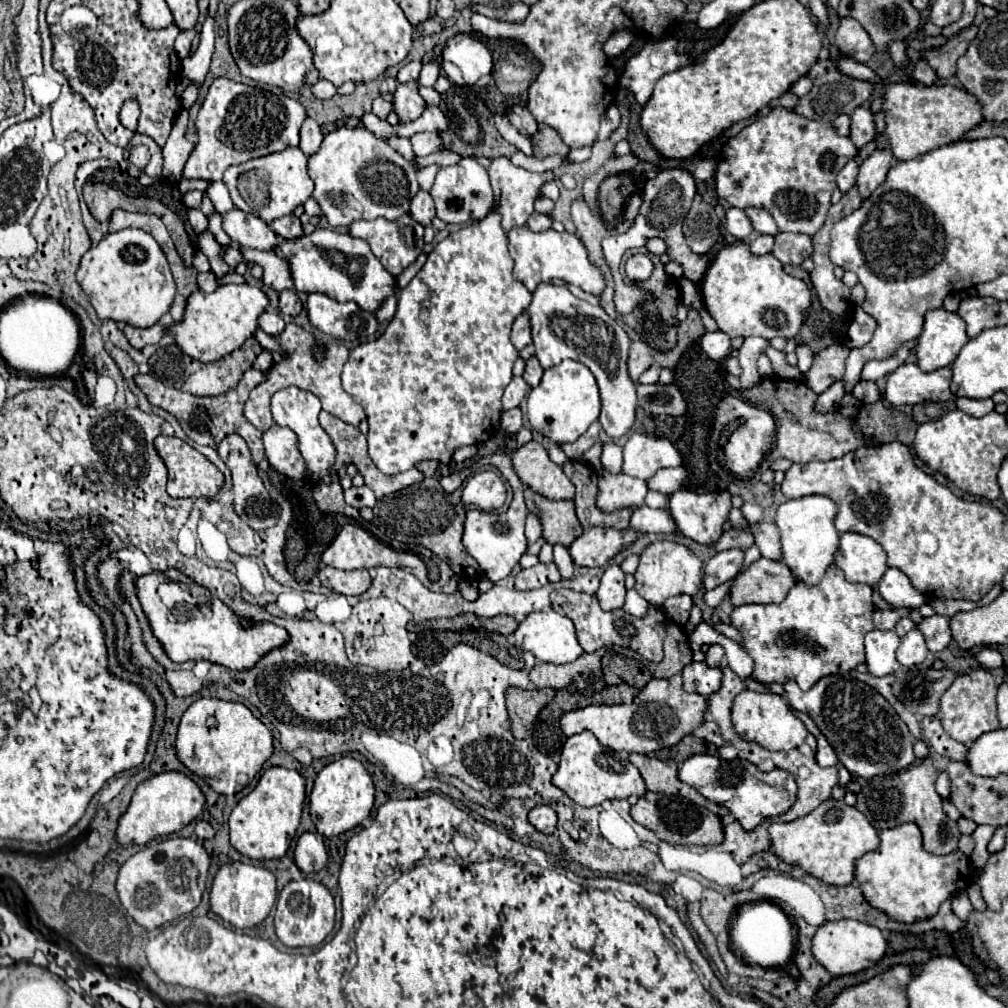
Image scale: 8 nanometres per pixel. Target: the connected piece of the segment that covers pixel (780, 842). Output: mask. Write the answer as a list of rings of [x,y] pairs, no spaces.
[[[832,798],[794,822],[772,822],[768,832],[772,850],[780,860],[796,864],[806,874],[832,886],[850,884],[854,880],[854,862],[866,852],[876,850],[880,844],[876,828],[868,824],[866,816],[858,808],[846,806],[842,800]]]

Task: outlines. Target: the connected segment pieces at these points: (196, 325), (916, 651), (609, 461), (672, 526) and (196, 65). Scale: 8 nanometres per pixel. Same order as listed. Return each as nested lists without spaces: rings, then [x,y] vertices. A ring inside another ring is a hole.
[[[226,284],[218,286],[214,292],[206,294],[196,290],[188,296],[188,304],[184,310],[184,318],[168,326],[168,336],[172,336],[174,344],[188,356],[200,362],[214,362],[232,350],[240,348],[246,338],[254,334],[258,328],[258,316],[268,306],[266,294],[258,286],[250,284]]]
[[[916,628],[910,630],[910,632],[902,638],[902,642],[900,642],[898,650],[896,650],[898,662],[900,662],[902,666],[906,666],[906,668],[912,668],[912,666],[922,664],[924,658],[926,658],[926,654],[928,654],[928,648],[926,648],[924,636],[920,636],[920,632],[916,632]]]
[[[614,442],[602,444],[600,462],[608,472],[622,472],[622,448]]]
[[[642,506],[632,512],[630,516],[630,526],[632,530],[642,530],[642,532],[678,532],[676,522],[672,516],[668,516],[666,510],[654,510],[648,506]]]
[[[208,12],[206,20],[200,28],[200,46],[198,46],[196,54],[192,54],[190,58],[184,58],[180,62],[182,76],[194,80],[196,84],[202,84],[206,74],[208,74],[212,52],[214,52],[214,18]]]

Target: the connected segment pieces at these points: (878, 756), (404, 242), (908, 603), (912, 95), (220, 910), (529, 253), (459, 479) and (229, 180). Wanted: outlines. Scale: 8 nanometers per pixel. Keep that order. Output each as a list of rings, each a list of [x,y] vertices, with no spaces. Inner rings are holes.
[[[850,674],[826,676],[810,690],[800,690],[794,680],[788,680],[784,688],[790,706],[814,720],[814,724],[834,748],[838,762],[852,776],[866,780],[874,776],[886,776],[908,768],[916,760],[912,750],[916,738],[910,734],[896,710],[874,688],[852,678]]]
[[[408,214],[396,218],[396,220],[384,220],[384,218],[376,218],[376,220],[358,220],[356,224],[350,226],[350,236],[354,238],[362,238],[370,244],[370,250],[374,252],[374,256],[384,264],[384,268],[388,268],[388,272],[392,272],[394,276],[398,276],[406,266],[410,266],[422,252],[424,248],[424,228],[420,224],[416,224]]]
[[[888,568],[878,582],[878,594],[894,608],[920,608],[926,598],[910,584],[908,576],[898,568]]]
[[[886,84],[884,88],[884,104],[882,112],[886,116],[886,136],[890,138],[890,150],[896,160],[912,160],[924,152],[946,146],[964,138],[964,134],[978,126],[984,118],[980,112],[980,102],[956,86],[920,86],[920,84]]]
[[[232,862],[218,870],[214,876],[212,888],[210,888],[210,908],[216,916],[220,916],[224,922],[248,930],[260,924],[272,910],[276,902],[276,878],[270,870],[262,866]]]
[[[516,226],[508,232],[508,242],[510,242],[510,254],[514,258],[514,278],[522,282],[530,292],[536,288],[540,282],[550,282],[550,280],[564,280],[568,284],[580,286],[584,292],[600,296],[604,290],[604,276],[596,264],[588,260],[588,252],[584,248],[584,242],[570,234],[570,232],[532,232],[528,226]]]
[[[464,470],[459,472],[452,472],[452,474],[448,474],[448,476],[442,476],[440,478],[440,484],[442,484],[442,488],[446,490],[446,492],[454,492],[462,482],[464,482]]]
[[[298,146],[228,168],[224,172],[224,184],[228,186],[236,208],[256,214],[264,222],[292,214],[296,206],[304,204],[312,196],[312,180],[308,180],[306,172],[306,154]]]

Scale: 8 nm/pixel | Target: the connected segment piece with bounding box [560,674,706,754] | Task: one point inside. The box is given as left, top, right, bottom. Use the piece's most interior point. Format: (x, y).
(662, 713)

